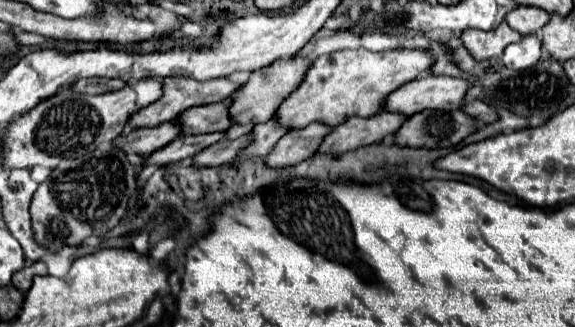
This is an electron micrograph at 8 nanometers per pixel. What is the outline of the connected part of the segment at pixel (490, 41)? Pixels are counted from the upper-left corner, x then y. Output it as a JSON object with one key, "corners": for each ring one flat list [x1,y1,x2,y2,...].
{"corners":[[500,23,496,29,490,29,490,31,478,31,472,27,462,31,464,45,468,47,470,55,478,61,502,55,506,45,518,43,520,39,522,39,522,35,514,29,510,29,510,25,506,25,506,23]]}

